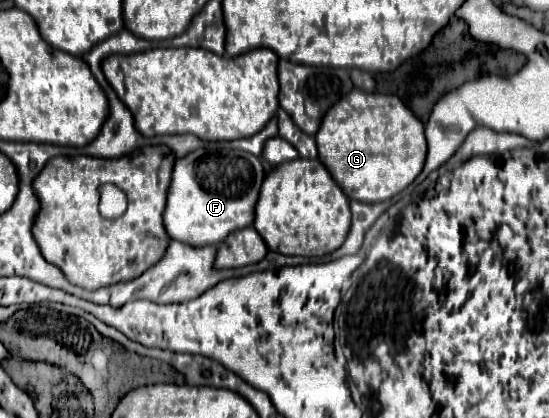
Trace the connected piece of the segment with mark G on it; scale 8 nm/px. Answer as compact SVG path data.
M352 89L348 97L342 97L322 119L320 131L316 133L318 157L334 177L334 181L342 187L342 191L356 201L362 203L380 203L386 201L400 191L404 191L424 169L426 161L426 135L424 123L412 113L410 107L398 95L384 95L384 93L366 93L360 89Z

